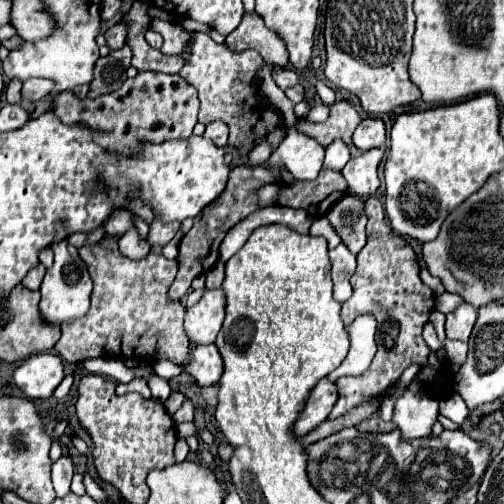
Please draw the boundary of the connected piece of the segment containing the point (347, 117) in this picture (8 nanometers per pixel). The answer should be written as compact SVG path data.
M339 99L339 101L335 101L330 107L330 115L327 121L322 123L309 123L305 119L297 119L295 127L297 127L299 133L317 139L323 147L327 147L335 139L341 139L349 147L351 157L355 157L361 151L353 145L351 135L353 135L353 131L357 129L359 123L361 123L361 115L357 113L355 107L349 101Z

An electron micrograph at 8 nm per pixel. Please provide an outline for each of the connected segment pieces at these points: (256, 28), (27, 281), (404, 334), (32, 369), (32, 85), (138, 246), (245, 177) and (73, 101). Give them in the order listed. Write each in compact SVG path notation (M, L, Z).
M245 11L239 27L227 35L225 45L235 53L255 49L257 53L263 55L267 63L287 67L289 51L285 49L285 43L281 43L277 33L273 33L273 29L265 29L263 23L265 21L261 21L261 17L257 17L255 11L251 13Z
M37 265L37 267L33 267L33 269L25 275L25 279L23 279L21 283L23 283L27 289L37 291L39 285L41 285L41 281L43 281L43 275L45 275L45 267L43 267L43 265Z
M369 197L365 201L365 213L369 217L367 223L367 245L357 255L357 271L351 277L353 297L343 303L341 319L343 323L351 323L359 315L373 315L377 321L377 357L371 363L369 371L361 377L341 377L337 379L339 399L329 413L329 419L337 419L349 413L353 407L377 399L383 391L393 387L401 373L417 363L419 367L427 365L427 357L431 349L425 345L421 337L421 329L427 323L433 307L435 295L433 291L419 279L419 261L411 245L395 235L393 229L385 221L385 209L377 197Z
M37 353L25 359L15 375L15 385L31 399L47 399L63 381L63 363L55 353Z
M29 79L29 81L25 81L23 83L23 97L27 99L29 97L29 101L31 99L41 99L41 97L45 97L49 91L53 89L53 81L51 79Z
M131 229L131 231L127 231L123 237L119 237L119 249L121 249L121 253L123 253L125 257L129 257L129 259L147 257L149 251L151 251L149 243L143 241L135 229Z
M239 165L239 167L235 167L235 169L231 171L229 183L227 183L223 195L219 197L219 201L217 201L215 205L207 207L201 215L197 215L193 229L181 239L181 245L179 245L179 259L181 259L181 265L179 265L179 273L177 273L175 281L173 281L173 285L171 285L171 289L169 289L169 297L171 297L171 299L181 299L181 297L189 291L191 281L193 281L197 275L209 271L209 269L217 263L217 259L219 259L219 245L221 245L223 237L227 235L227 231L229 231L235 223L239 223L239 221L245 219L249 213L253 213L255 209L259 209L257 197L255 197L253 193L255 193L255 189L259 189L261 185L271 183L271 181L275 181L275 177L273 177L271 171L267 171L267 167Z
M143 71L133 79L127 79L117 91L97 99L79 99L71 91L57 93L51 99L51 111L65 123L87 123L93 129L103 129L107 135L95 135L97 143L105 149L119 151L123 155L135 155L139 141L163 143L169 139L185 139L191 135L197 123L199 99L197 89L179 75L149 73Z

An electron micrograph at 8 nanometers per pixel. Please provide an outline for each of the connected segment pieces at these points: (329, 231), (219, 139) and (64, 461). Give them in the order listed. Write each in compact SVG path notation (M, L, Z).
M321 215L321 217L317 217L317 219L313 221L309 233L311 233L311 235L323 235L323 237L329 241L329 249L335 249L335 247L341 243L339 233L331 227L331 223L329 223L329 219L327 219L325 215Z
M223 121L209 123L207 129L205 129L205 133L203 133L203 137L211 139L219 147L225 147L227 145L227 135L229 135L229 129L227 129L227 125Z
M63 455L59 461L53 463L53 471L51 471L51 479L53 479L53 487L57 497L65 497L71 491L71 479L73 479L75 467L69 455Z

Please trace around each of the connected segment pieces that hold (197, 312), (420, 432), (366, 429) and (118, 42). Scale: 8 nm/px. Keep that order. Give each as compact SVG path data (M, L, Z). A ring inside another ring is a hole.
M207 289L199 299L199 303L187 309L185 333L195 347L215 343L223 319L225 319L225 293L221 289L213 291Z
M403 393L395 403L393 423L403 439L429 437L439 417L439 403L429 393Z
M375 413L375 415L371 415L369 419L361 421L361 423L357 425L357 429L359 429L361 433L389 433L389 431L395 429L395 425L393 425L393 423L385 423L385 421Z
M121 23L111 27L111 29L107 29L107 33L105 33L107 45L111 49L121 49L125 45L125 35L127 35L127 31L125 31L125 25L121 25Z

